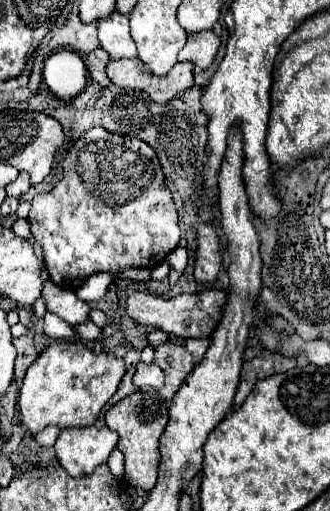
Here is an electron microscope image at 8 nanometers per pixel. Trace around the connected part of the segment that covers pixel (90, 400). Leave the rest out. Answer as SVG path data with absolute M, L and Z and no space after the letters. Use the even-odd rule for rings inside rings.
M56 341L48 345L28 367L20 387L20 423L36 435L48 425L88 427L94 425L100 409L118 389L124 375L124 361L106 353L94 353L80 341Z

